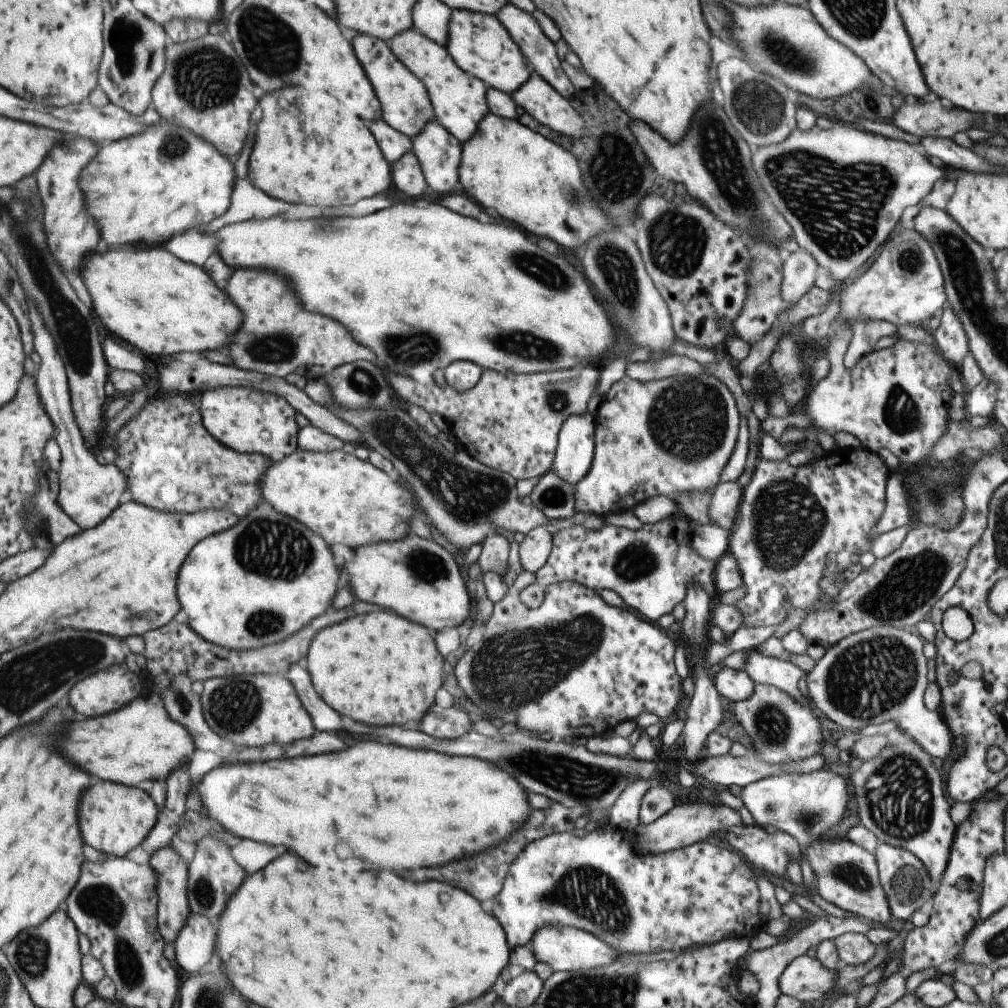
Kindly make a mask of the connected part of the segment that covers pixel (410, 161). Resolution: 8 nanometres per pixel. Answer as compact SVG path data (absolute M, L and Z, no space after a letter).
M407 152L405 156L395 160L390 166L391 182L399 192L411 198L419 198L425 192L427 182L412 152Z

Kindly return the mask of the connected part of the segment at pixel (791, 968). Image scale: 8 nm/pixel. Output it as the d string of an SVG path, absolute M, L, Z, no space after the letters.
M803 955L791 960L789 965L783 968L777 980L777 988L782 994L808 1005L825 992L831 993L835 982L837 982L836 970L827 970L815 957Z

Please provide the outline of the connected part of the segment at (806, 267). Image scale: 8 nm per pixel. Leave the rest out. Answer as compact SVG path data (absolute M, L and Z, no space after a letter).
M800 248L784 255L781 263L781 286L779 294L787 305L794 305L814 284L819 268L815 260Z

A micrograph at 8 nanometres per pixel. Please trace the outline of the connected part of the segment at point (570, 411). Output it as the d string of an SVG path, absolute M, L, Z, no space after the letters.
M584 364L573 366L567 370L553 372L511 373L483 369L479 382L467 392L455 392L451 386L437 386L434 380L413 380L403 374L389 374L387 380L394 396L409 402L411 405L423 408L441 426L453 432L454 442L457 442L469 457L481 462L484 466L509 474L515 481L537 478L549 471L556 448L557 436L563 420L567 416L579 416L587 412L589 398L596 392L599 377L599 367Z

